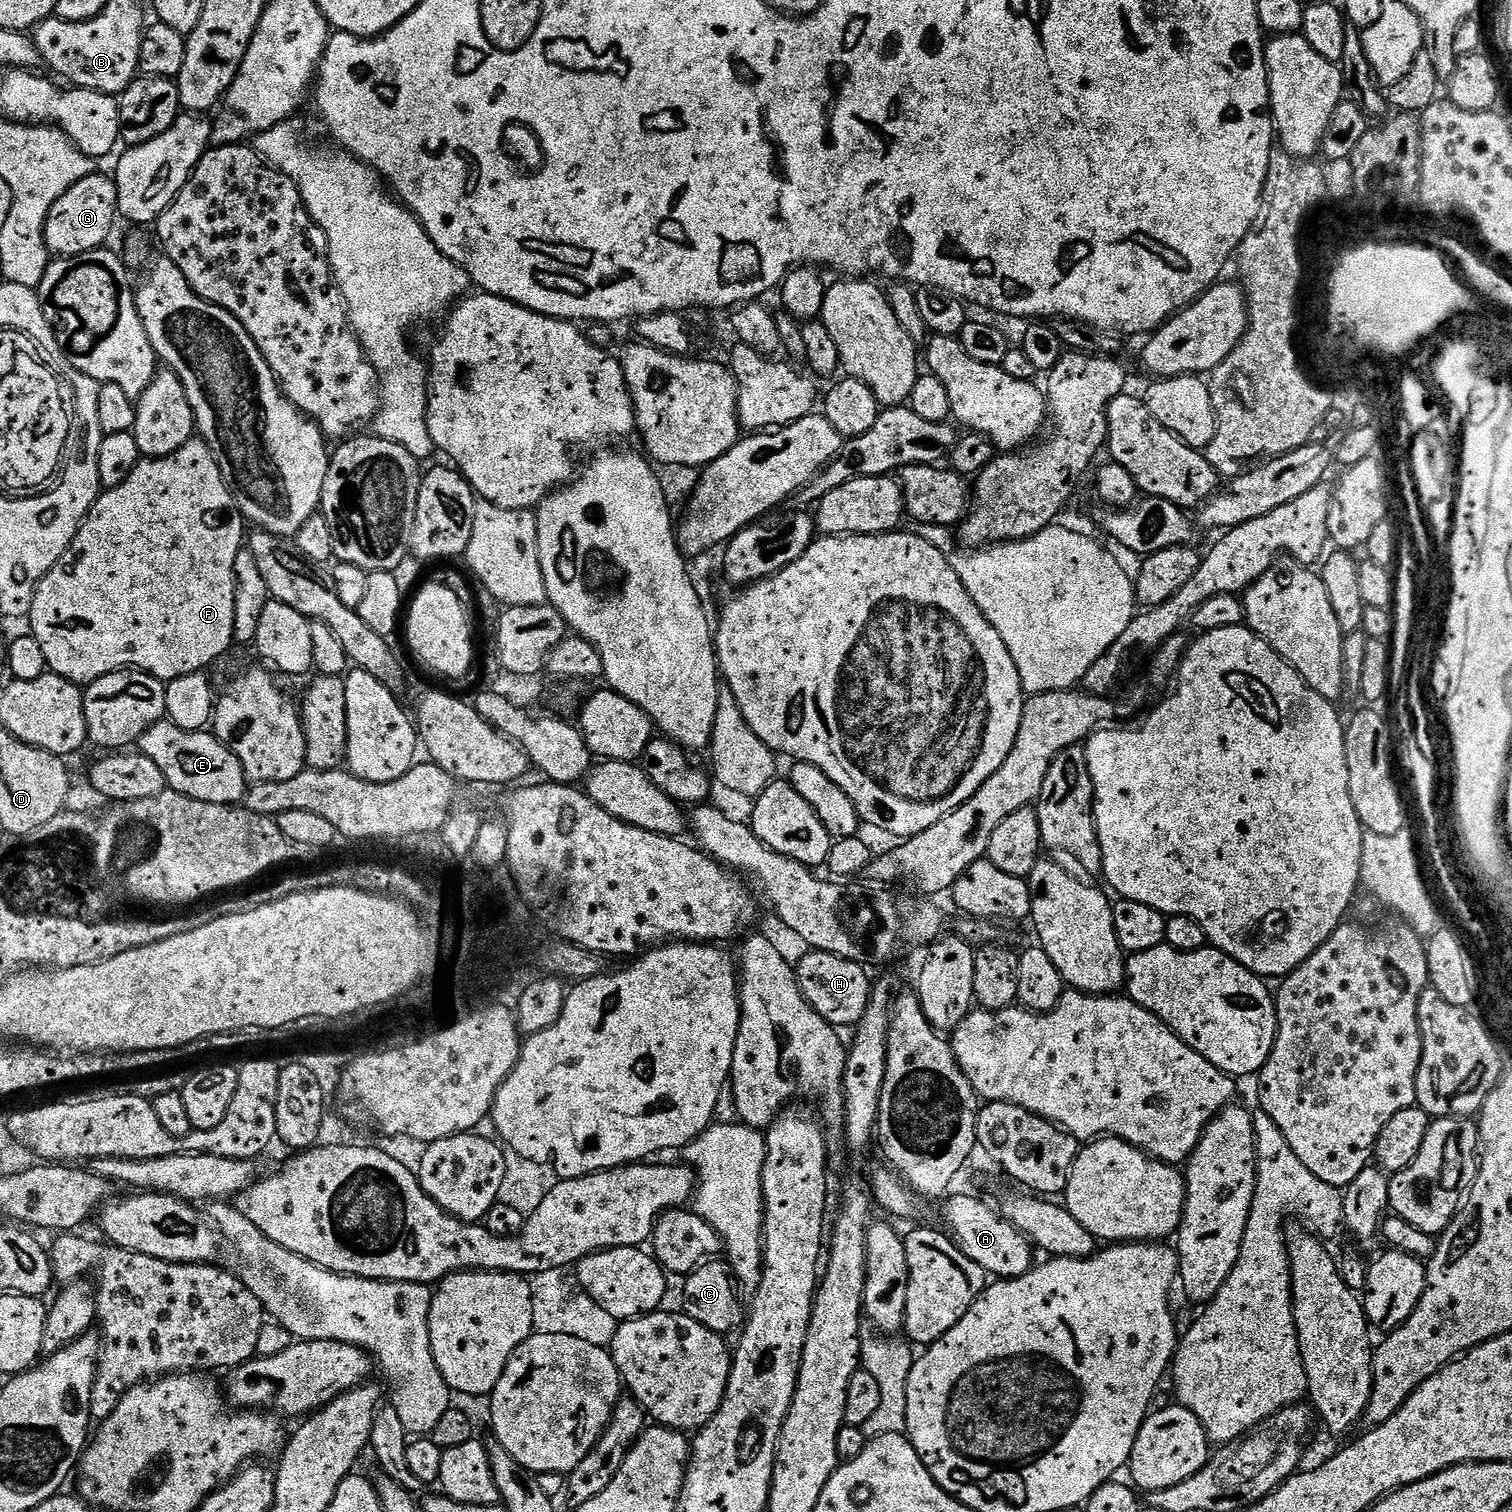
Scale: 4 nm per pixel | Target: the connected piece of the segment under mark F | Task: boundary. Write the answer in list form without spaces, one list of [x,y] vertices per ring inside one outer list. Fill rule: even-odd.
[[[193,438],[190,442],[186,442],[186,446],[179,448],[174,454],[169,456],[158,456],[155,458],[141,459],[136,465],[134,471],[130,474],[130,478],[126,478],[126,482],[122,482],[122,486],[117,488],[109,488],[101,491],[96,497],[96,503],[89,510],[88,516],[84,519],[79,530],[76,532],[76,537],[70,542],[70,546],[66,550],[66,554],[62,554],[62,558],[50,571],[40,579],[40,583],[36,586],[36,594],[32,597],[32,610],[30,613],[30,621],[32,620],[32,628],[30,635],[36,639],[38,646],[42,646],[42,654],[46,654],[46,662],[49,669],[56,672],[62,678],[72,680],[75,684],[87,686],[93,684],[98,678],[102,678],[111,672],[118,672],[121,668],[131,668],[142,672],[150,673],[154,678],[165,682],[172,679],[181,678],[182,675],[192,674],[194,672],[204,672],[208,670],[215,660],[220,660],[228,652],[228,647],[233,647],[236,635],[234,634],[234,586],[236,579],[234,578],[234,558],[238,558],[238,554],[242,551],[246,544],[246,521],[240,514],[240,507],[236,505],[236,499],[232,497],[232,491],[228,488],[228,483],[222,478],[222,470],[218,466],[218,462],[214,458],[214,454],[210,450],[210,446],[204,440]]]

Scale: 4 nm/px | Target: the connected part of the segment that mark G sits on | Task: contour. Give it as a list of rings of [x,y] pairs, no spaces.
[[[93,174],[82,178],[82,182],[74,182],[54,206],[50,206],[50,214],[46,218],[44,237],[49,253],[53,257],[77,256],[86,254],[95,248],[105,247],[112,232],[112,223],[118,220],[118,190],[116,181],[111,175]]]

